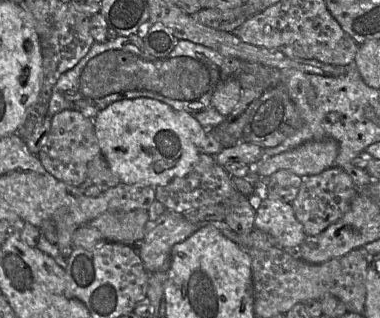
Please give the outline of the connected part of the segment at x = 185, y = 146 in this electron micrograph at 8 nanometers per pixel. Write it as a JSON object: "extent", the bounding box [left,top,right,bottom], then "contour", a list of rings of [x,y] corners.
{"extent":[93,97,206,186],"contour":[[[146,97],[123,99],[101,110],[93,119],[101,153],[120,182],[138,186],[165,186],[174,178],[187,175],[197,164],[204,146],[206,129],[194,115]]]}

